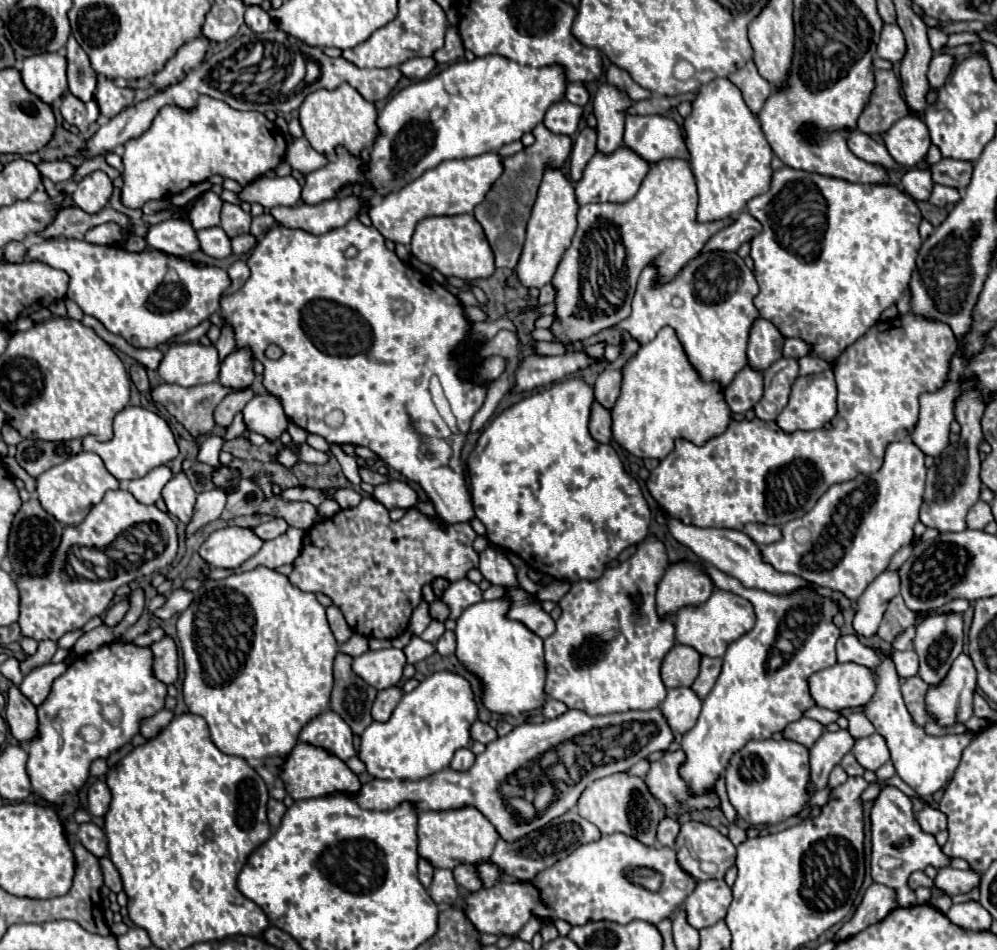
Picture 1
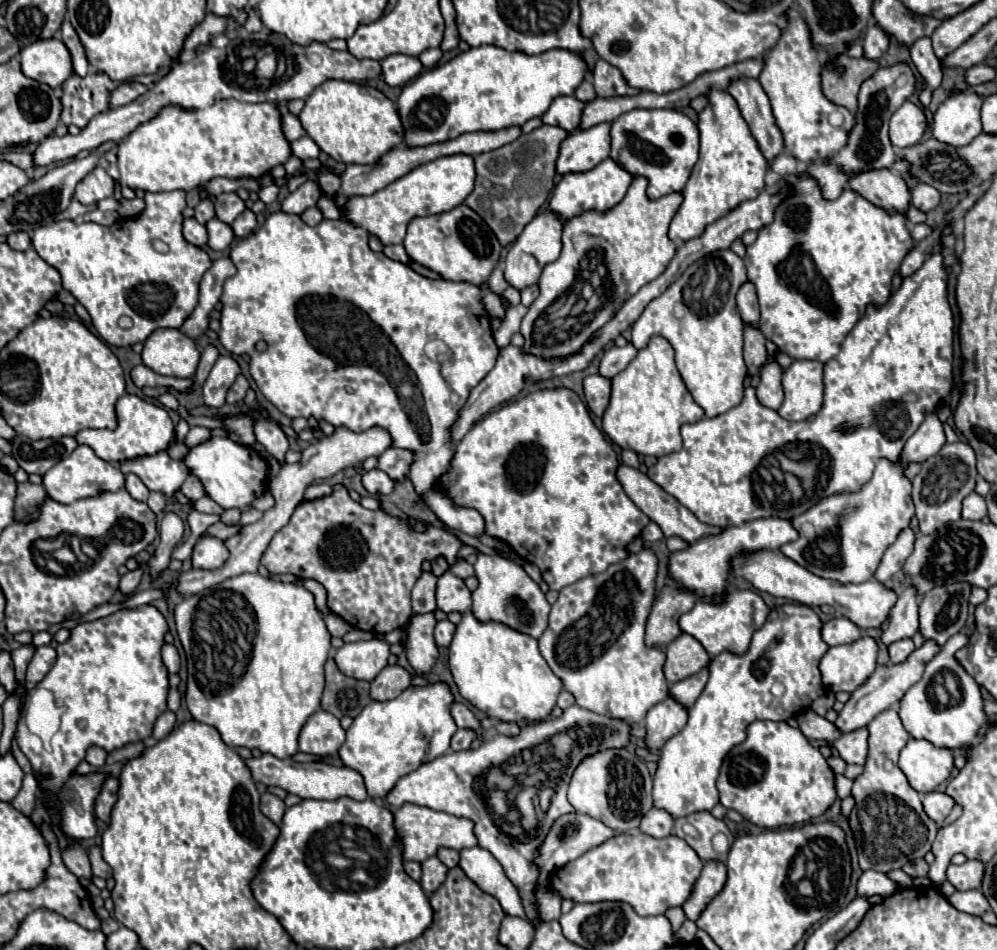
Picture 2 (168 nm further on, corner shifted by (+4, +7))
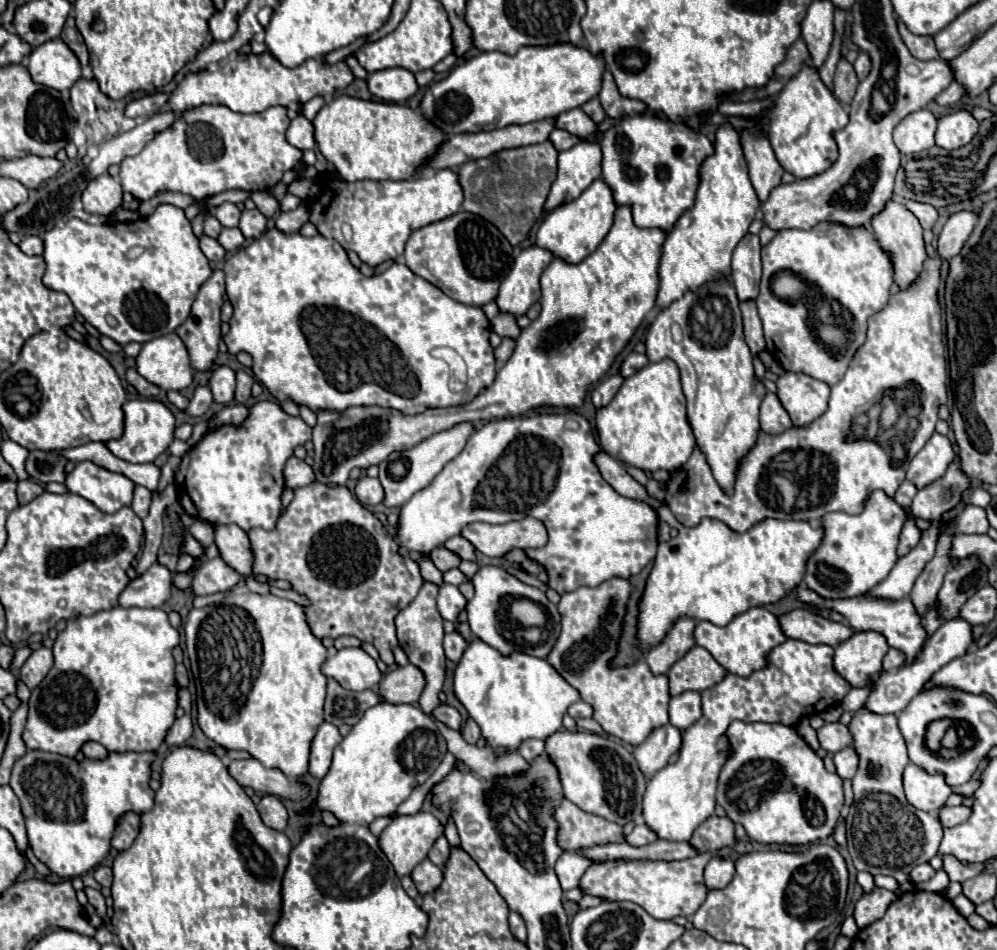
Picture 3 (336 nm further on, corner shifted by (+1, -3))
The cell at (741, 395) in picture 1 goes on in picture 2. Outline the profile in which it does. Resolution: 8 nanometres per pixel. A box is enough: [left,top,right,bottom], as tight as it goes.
[744,324,766,374]

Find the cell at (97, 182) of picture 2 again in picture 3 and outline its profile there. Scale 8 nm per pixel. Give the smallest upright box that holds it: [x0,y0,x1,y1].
[83,174,121,216]

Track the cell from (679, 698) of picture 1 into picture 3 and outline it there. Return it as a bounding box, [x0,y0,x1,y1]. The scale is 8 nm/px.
[635,724,681,778]

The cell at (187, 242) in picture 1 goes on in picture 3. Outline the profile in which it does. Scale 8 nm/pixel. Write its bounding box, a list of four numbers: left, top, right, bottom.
[199,236,225,262]

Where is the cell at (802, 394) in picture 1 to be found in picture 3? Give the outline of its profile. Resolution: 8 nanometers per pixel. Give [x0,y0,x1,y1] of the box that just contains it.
[777,372,829,426]

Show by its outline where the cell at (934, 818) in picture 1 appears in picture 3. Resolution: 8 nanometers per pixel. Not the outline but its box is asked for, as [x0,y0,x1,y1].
[937,806,971,828]

